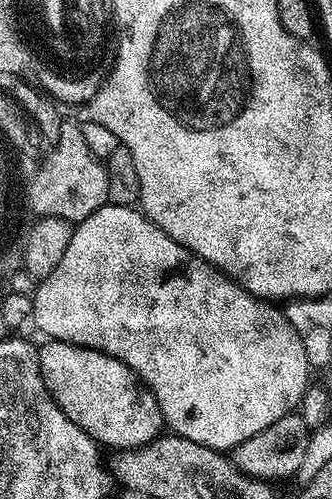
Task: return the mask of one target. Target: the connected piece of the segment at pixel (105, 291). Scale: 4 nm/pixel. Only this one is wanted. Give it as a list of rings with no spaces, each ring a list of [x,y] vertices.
[[[106,204],[82,222],[76,223],[71,244],[67,244],[67,253],[63,255],[63,260],[59,260],[59,265],[56,266],[55,272],[51,272],[51,276],[40,279],[37,292],[32,295],[32,299],[32,325],[37,325],[45,333],[46,339],[70,342],[76,346],[98,350],[127,364],[127,368],[131,368],[155,396],[164,425],[180,438],[195,440],[195,444],[203,444],[212,450],[231,452],[239,444],[243,444],[243,440],[255,436],[255,432],[263,432],[263,428],[275,424],[275,420],[279,420],[284,414],[294,413],[300,407],[301,397],[311,382],[309,379],[311,367],[297,335],[298,327],[288,322],[284,309],[276,310],[273,307],[276,305],[272,301],[248,294],[238,282],[234,282],[222,270],[218,270],[199,255],[183,248],[183,244],[171,240],[171,236],[167,236],[163,228],[159,228],[150,218],[146,218],[140,209],[131,206]]]

